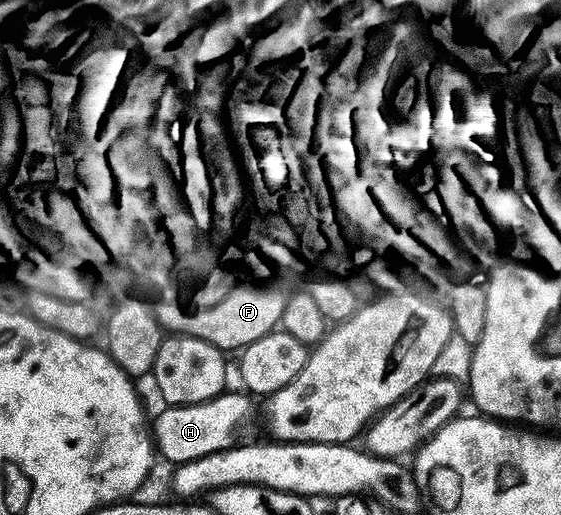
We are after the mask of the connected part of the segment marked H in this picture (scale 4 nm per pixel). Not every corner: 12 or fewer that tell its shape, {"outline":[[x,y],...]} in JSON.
{"outline":[[246,393],[168,405],[151,424],[178,466],[234,447],[253,406]]}

